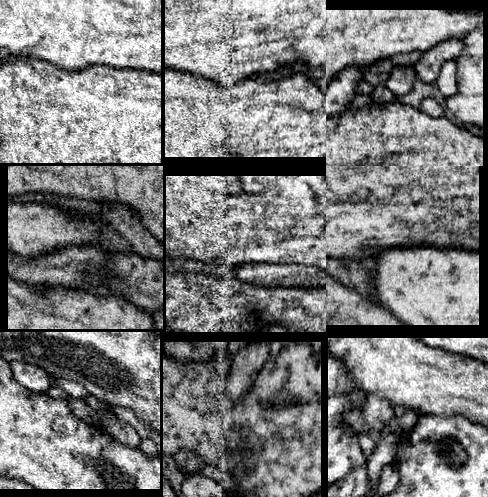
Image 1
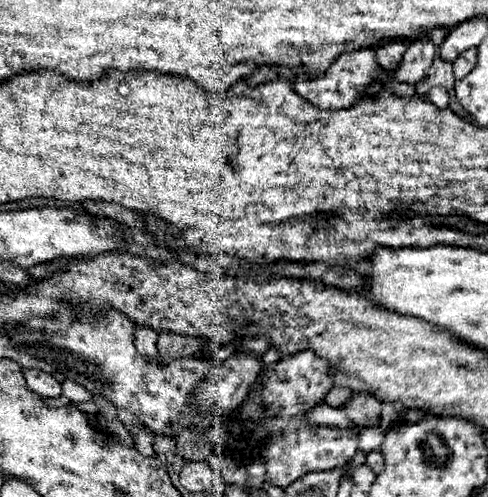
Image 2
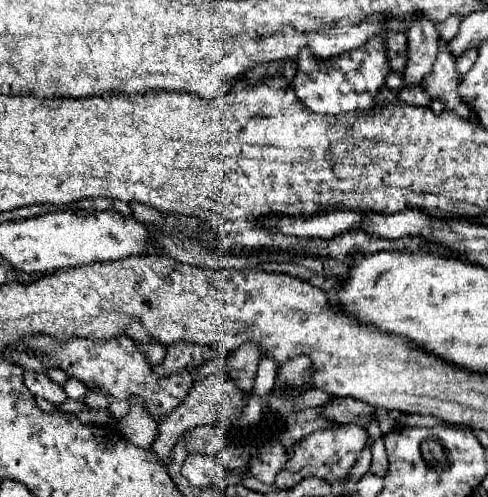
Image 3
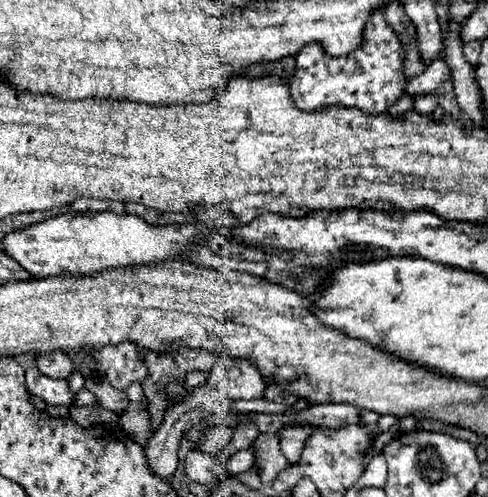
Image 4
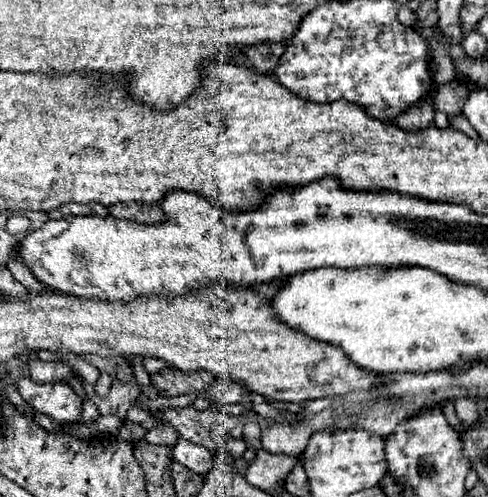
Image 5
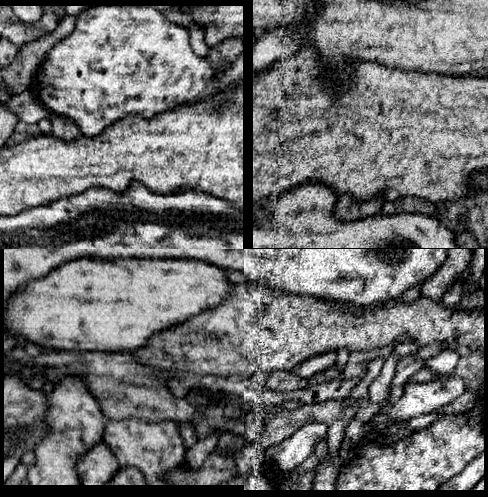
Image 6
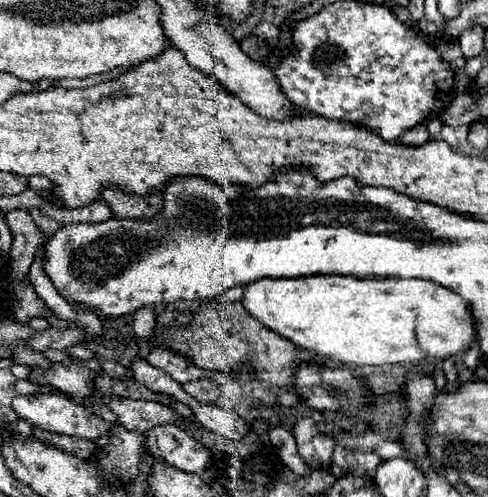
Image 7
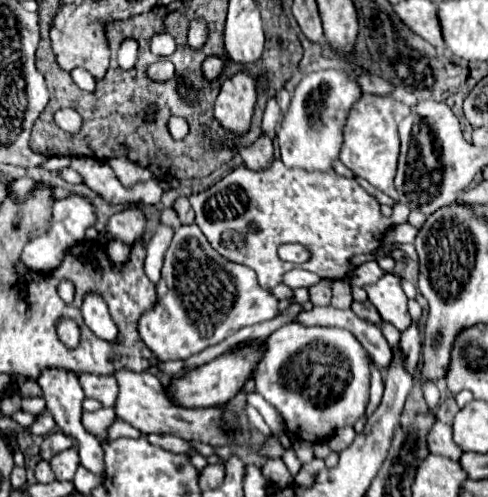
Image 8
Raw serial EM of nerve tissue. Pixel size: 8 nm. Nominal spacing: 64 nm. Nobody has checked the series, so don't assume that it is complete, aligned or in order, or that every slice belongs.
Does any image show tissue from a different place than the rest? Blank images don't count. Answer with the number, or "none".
8

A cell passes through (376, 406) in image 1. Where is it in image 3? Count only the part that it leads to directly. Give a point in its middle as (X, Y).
(344, 411)

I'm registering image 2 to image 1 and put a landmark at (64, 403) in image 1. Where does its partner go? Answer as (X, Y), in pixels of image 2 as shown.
(72, 411)

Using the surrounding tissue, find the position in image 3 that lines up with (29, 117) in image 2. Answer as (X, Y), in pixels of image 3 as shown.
(29, 122)

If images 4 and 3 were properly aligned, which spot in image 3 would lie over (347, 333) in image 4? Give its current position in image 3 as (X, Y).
(345, 326)

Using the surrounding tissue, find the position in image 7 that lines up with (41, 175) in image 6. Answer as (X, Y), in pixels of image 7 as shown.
(443, 179)

